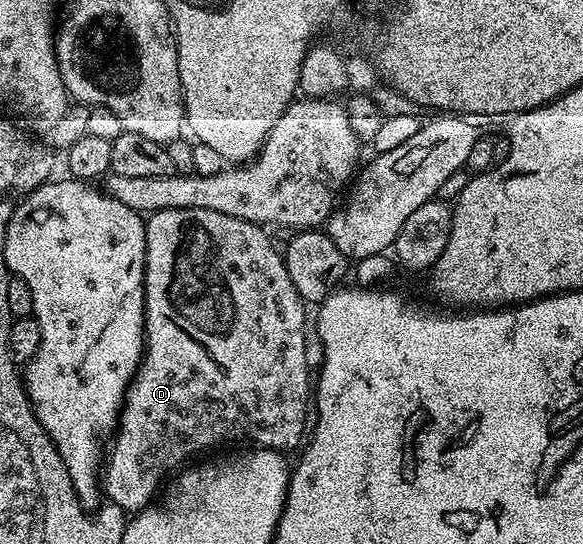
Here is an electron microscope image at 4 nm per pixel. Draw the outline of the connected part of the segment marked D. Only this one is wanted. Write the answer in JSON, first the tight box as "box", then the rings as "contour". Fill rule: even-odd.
{"box":[101,209,309,513],"contour":[[[161,209],[160,211],[152,211],[146,216],[145,222],[145,245],[147,252],[145,253],[145,273],[143,274],[143,338],[145,346],[143,349],[143,360],[139,363],[139,368],[135,370],[135,376],[132,377],[130,385],[127,387],[127,393],[123,396],[123,409],[119,413],[119,426],[113,432],[113,438],[109,443],[109,450],[105,455],[105,462],[101,467],[101,491],[110,502],[113,502],[121,508],[124,513],[138,513],[145,507],[152,506],[153,500],[156,498],[155,490],[164,486],[165,480],[172,473],[178,472],[188,461],[194,460],[198,451],[207,451],[210,447],[219,447],[222,443],[235,443],[238,439],[244,439],[244,444],[254,445],[259,449],[270,449],[280,453],[288,453],[295,446],[298,448],[304,442],[305,431],[303,435],[303,426],[308,426],[309,415],[307,419],[307,407],[309,411],[309,383],[307,387],[307,327],[309,331],[309,319],[307,323],[307,315],[303,312],[305,302],[298,295],[297,289],[294,288],[293,281],[290,279],[288,264],[284,262],[284,256],[281,254],[280,248],[275,248],[271,244],[271,239],[266,235],[264,228],[258,223],[250,223],[249,221],[241,221],[237,217],[229,217],[225,213],[217,213],[213,209]]]}

